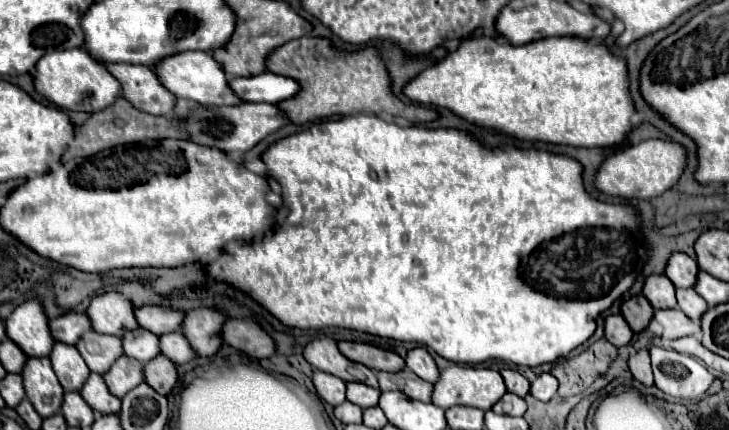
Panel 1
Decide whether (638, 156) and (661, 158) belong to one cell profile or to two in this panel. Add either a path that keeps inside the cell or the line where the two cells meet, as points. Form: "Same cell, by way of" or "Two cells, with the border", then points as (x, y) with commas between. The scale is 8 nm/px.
Same cell, by way of (649, 159)

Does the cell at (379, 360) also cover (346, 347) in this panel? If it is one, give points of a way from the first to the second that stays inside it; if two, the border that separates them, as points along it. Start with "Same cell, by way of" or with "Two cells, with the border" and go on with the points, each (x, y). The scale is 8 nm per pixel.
Same cell, by way of (363, 354)

